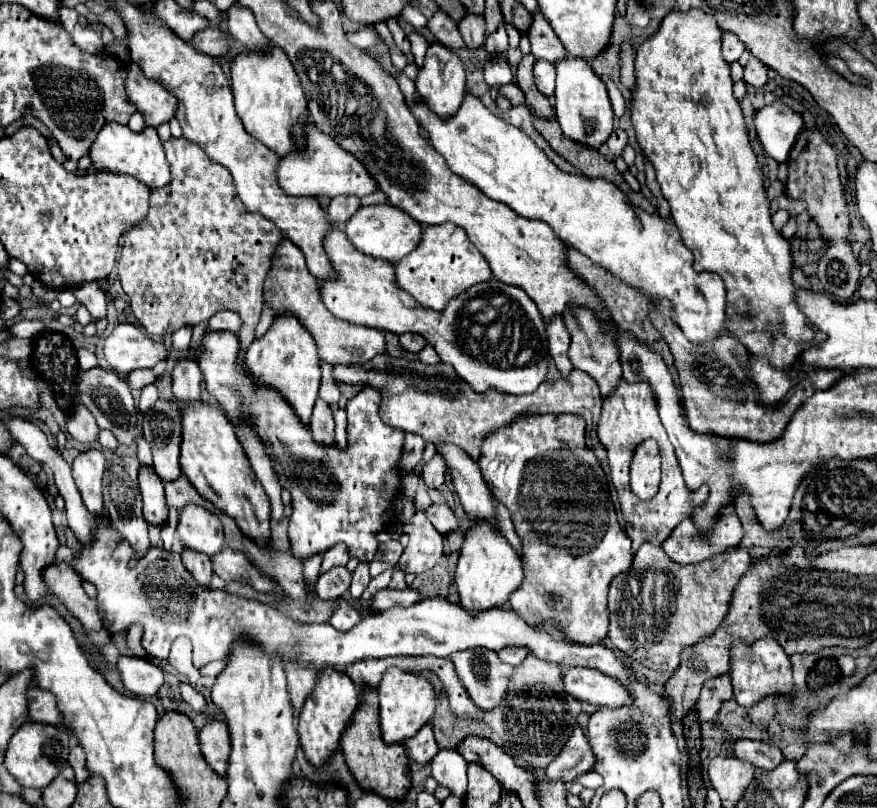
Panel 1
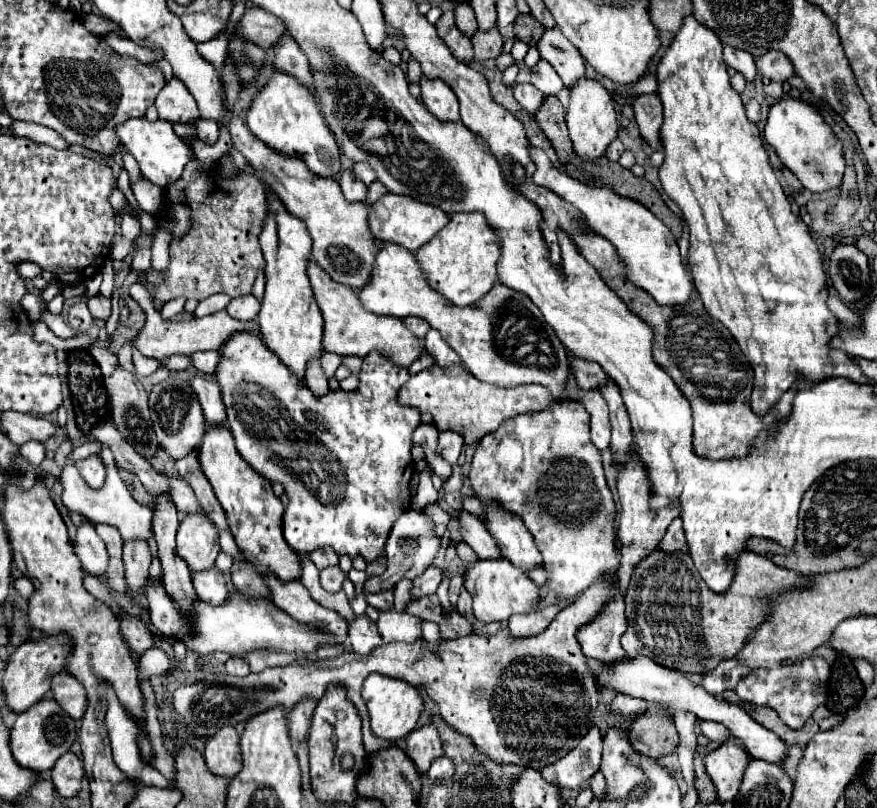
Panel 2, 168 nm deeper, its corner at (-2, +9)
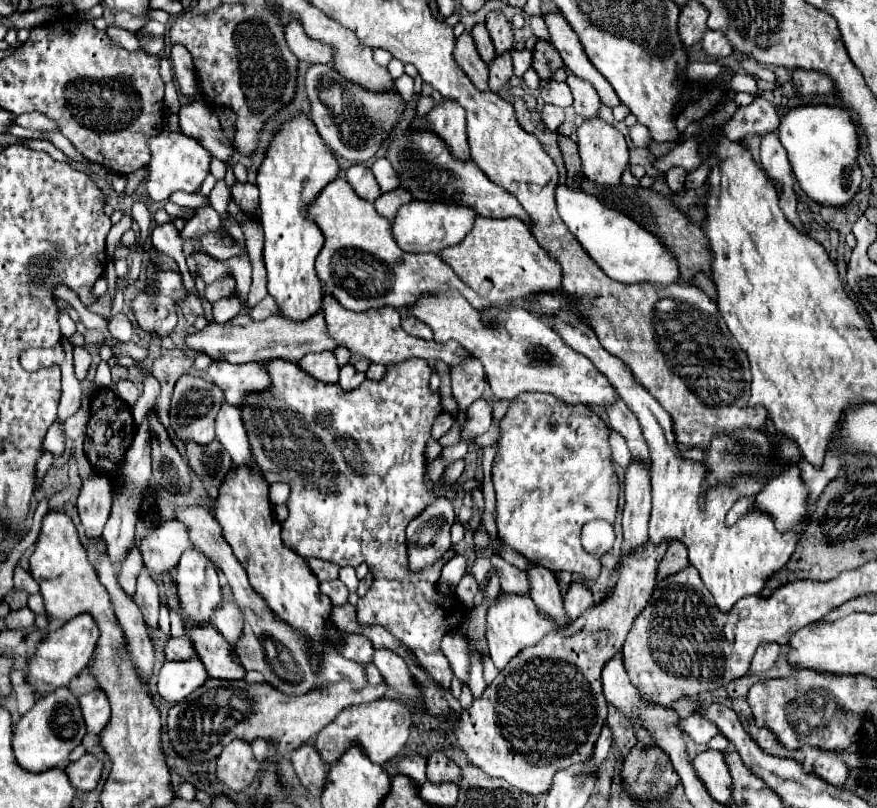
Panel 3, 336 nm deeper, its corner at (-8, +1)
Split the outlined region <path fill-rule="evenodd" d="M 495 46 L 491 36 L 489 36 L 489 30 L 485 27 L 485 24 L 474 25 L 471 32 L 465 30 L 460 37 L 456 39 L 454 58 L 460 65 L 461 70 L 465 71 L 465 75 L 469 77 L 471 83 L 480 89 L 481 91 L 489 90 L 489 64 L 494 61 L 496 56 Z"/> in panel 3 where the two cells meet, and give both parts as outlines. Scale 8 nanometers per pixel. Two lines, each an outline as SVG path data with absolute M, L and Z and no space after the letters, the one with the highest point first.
M477 24L474 25L470 35L475 41L479 56L489 66L490 62L493 62L494 57L497 55L491 36L489 36L489 30L485 27L485 24Z
M467 30L456 39L454 58L477 89L481 91L489 90L488 65L479 56L475 41Z

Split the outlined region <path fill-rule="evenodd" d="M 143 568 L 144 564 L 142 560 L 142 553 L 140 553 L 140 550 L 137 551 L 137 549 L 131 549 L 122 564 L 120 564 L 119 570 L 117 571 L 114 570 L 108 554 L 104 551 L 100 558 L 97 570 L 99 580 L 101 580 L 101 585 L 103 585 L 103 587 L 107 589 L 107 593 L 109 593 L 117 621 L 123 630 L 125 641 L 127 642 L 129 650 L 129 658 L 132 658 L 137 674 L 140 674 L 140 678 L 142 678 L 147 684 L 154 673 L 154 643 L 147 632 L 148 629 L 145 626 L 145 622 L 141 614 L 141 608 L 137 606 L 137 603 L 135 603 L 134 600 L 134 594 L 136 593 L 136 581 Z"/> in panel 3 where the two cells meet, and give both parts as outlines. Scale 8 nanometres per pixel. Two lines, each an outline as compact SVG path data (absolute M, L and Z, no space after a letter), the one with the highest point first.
M131 549L122 564L120 564L119 570L117 570L119 586L126 591L130 598L134 598L136 581L143 568L142 553L140 553L140 550Z
M106 551L102 553L97 570L99 580L101 580L101 585L103 585L103 587L107 589L107 593L109 593L117 621L119 622L119 625L123 630L125 641L127 642L129 650L129 658L132 658L132 662L134 667L136 668L137 674L140 674L140 678L142 678L147 684L149 683L149 679L151 679L151 676L154 673L154 643L152 642L152 639L147 632L148 629L145 626L145 622L141 614L141 608L137 606L134 598L130 598L130 596L126 594L126 591L124 591L124 589L119 586L117 571L114 570L113 564L109 559Z

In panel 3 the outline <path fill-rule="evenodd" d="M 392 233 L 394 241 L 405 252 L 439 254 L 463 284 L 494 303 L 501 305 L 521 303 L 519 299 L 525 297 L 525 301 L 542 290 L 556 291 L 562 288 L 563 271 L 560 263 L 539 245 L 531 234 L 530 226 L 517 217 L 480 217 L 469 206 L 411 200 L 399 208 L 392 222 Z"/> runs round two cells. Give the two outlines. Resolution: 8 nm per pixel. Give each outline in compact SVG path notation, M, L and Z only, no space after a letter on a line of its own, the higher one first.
M411 200L399 208L392 222L392 233L397 245L408 253L436 253L457 245L473 229L478 213L469 206Z
M478 216L468 236L464 237L457 245L446 247L438 254L443 258L443 261L450 265L460 281L463 281L463 284L480 296L501 305L521 303L519 299L525 297L525 301L531 295L542 290L556 291L562 288L563 271L560 263L549 256L549 253L539 245L537 239L531 234L530 226L521 222L521 219L517 219L517 217L490 218Z

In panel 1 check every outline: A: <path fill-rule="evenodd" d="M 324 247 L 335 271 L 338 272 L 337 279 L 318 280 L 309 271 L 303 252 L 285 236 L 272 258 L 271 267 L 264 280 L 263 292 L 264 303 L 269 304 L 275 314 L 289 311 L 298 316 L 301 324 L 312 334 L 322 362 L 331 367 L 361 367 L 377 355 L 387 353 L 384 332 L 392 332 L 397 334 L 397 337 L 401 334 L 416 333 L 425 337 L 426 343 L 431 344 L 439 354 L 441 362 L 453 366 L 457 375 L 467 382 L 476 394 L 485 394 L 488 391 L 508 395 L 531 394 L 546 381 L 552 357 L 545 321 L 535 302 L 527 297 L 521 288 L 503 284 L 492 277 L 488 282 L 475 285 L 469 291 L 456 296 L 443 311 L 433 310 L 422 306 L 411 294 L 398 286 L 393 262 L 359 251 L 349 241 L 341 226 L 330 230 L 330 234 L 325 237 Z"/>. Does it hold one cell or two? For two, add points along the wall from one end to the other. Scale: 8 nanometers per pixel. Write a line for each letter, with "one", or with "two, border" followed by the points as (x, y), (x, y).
A: two, border (320, 281), (321, 301), (332, 313), (350, 323), (367, 325), (384, 331)

